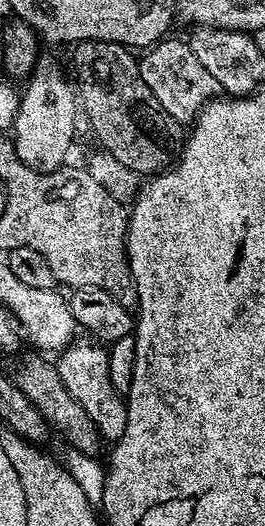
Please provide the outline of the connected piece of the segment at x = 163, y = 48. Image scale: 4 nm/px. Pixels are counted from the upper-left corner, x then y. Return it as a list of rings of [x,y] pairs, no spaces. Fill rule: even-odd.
[[[165,36],[147,50],[145,57],[139,58],[140,77],[154,91],[154,99],[170,111],[170,115],[177,119],[195,118],[200,110],[221,92],[221,85],[210,71],[198,61],[198,55],[189,47],[187,40]]]

